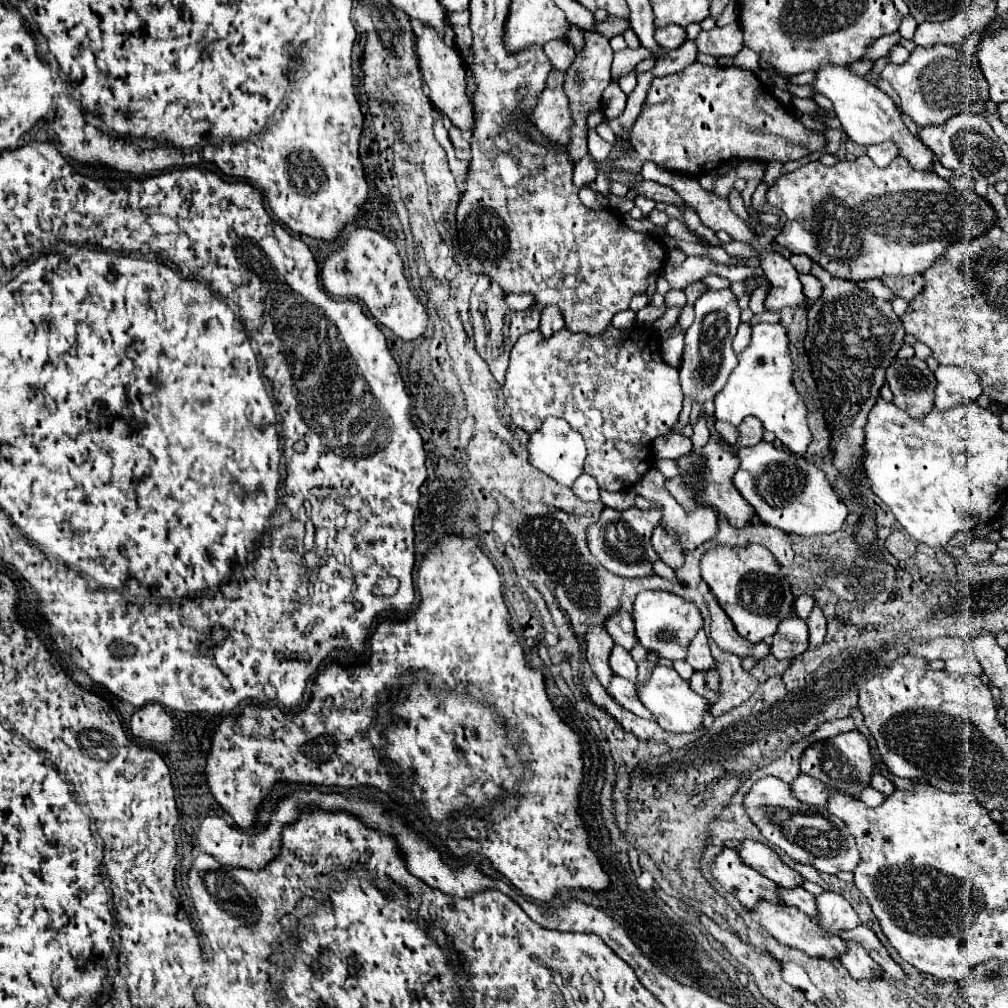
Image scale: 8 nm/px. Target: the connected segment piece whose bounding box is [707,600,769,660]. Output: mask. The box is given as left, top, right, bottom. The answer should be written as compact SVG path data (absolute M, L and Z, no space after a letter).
M709 600L707 610L709 610L709 618L711 618L711 624L709 624L711 626L711 638L715 640L715 644L719 648L723 648L731 654L737 654L741 658L755 656L757 660L761 660L769 654L769 646L765 642L751 644L749 640L745 640L743 636L737 634L737 630L733 628L729 616L721 610L717 600Z

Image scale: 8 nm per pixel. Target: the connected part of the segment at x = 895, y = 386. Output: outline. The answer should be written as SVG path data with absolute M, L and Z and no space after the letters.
M901 358L895 360L887 370L887 384L893 392L893 402L915 418L927 414L933 408L933 390L935 390L935 376L925 364L925 360Z

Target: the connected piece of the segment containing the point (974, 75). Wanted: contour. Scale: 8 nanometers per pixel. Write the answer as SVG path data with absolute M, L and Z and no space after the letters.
M935 44L929 48L917 46L909 60L901 66L887 64L881 74L881 80L887 80L893 90L901 98L901 110L907 114L917 126L939 126L949 120L953 114L971 112L983 114L985 104L989 100L987 82L981 74L979 62L971 60L961 48L957 46L943 46Z

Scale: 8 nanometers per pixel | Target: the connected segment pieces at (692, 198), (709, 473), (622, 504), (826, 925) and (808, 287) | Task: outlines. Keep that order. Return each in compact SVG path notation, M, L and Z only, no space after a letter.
M645 162L643 168L641 168L641 176L643 176L645 180L655 180L655 182L659 182L659 184L665 184L665 186L673 188L677 194L681 194L681 198L685 198L685 202L697 210L697 214L699 214L699 218L701 218L701 222L703 222L703 226L707 226L707 228L711 228L711 230L715 230L715 232L725 230L733 240L739 240L739 242L745 242L745 244L749 244L749 242L755 240L753 228L747 228L747 224L745 224L737 214L731 212L729 202L723 200L723 198L719 198L719 196L715 196L713 192L703 190L703 188L699 186L699 182L697 182L695 176L687 176L687 174L677 174L677 172L663 170L663 168L659 168L655 162Z
M713 432L705 448L677 460L681 466L681 476L667 480L667 490L677 498L677 502L701 502L707 506L715 506L719 514L723 514L733 526L741 528L751 520L755 510L753 506L749 506L749 502L745 502L745 498L741 498L741 494L735 490L731 482L733 474L737 472L737 456L733 454L733 450L721 448L717 438L719 434Z
M601 490L601 502L609 508L615 508L615 510L627 510L629 506L633 506L635 498L637 498L637 494L633 494L633 490L631 492L627 492L627 490L625 492L605 492L605 490Z
M823 892L817 896L817 924L833 936L839 936L843 930L851 930L859 926L859 916L849 906L849 902L835 894L835 892Z
M801 274L799 280L801 280L803 292L805 292L805 296L807 296L809 300L819 298L819 294L821 294L821 282L819 282L815 276L811 276L811 274Z

